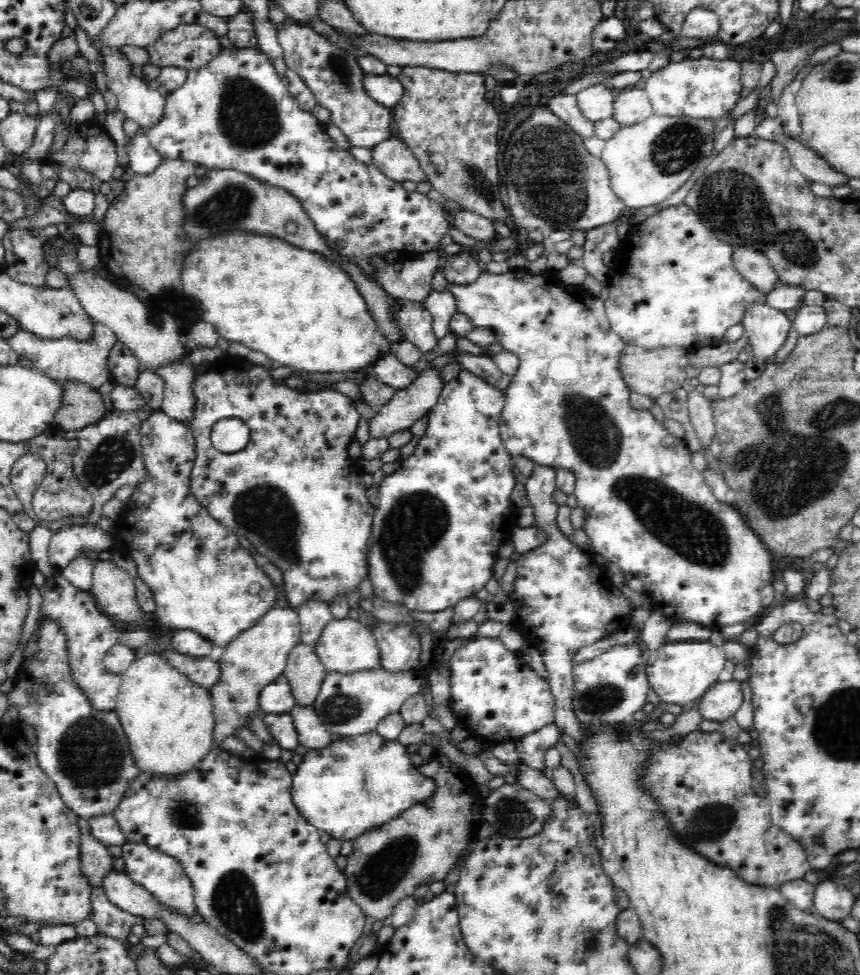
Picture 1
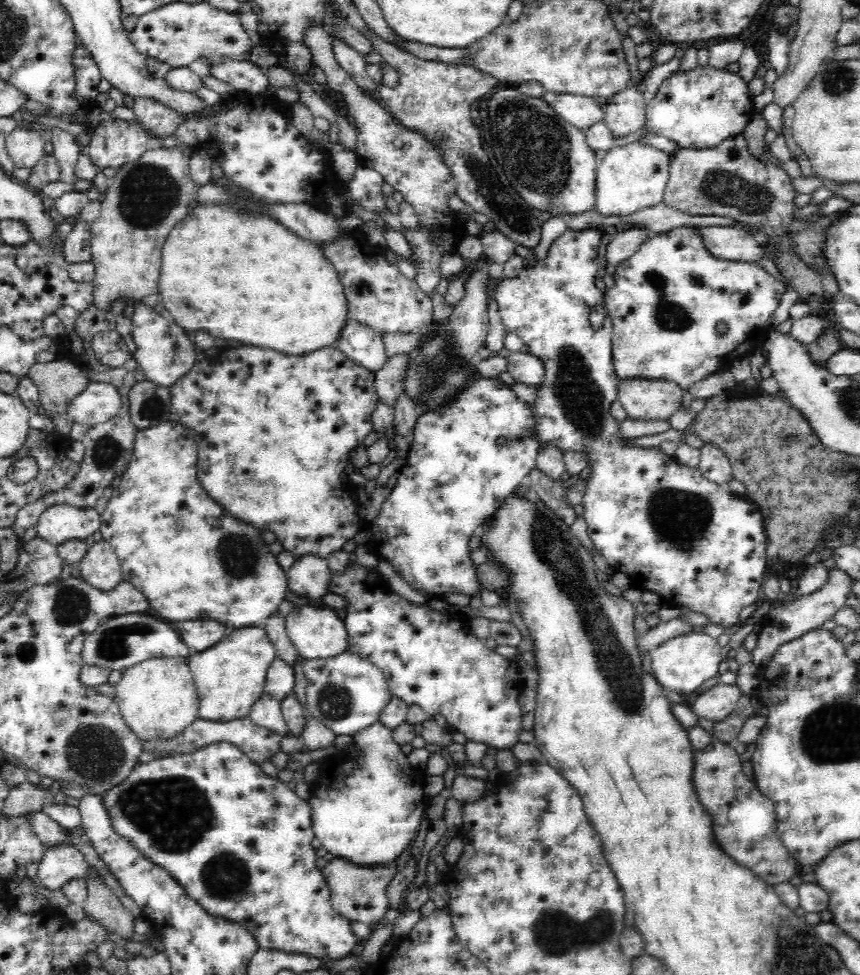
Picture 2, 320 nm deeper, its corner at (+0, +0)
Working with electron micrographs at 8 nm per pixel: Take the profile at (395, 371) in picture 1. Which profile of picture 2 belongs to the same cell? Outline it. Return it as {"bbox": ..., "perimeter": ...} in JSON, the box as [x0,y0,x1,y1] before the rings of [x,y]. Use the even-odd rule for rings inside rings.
{"bbox":[334,319,387,372],"perimeter":[[[347,319],[334,345],[360,366],[376,372],[387,360],[382,335],[356,320]]]}

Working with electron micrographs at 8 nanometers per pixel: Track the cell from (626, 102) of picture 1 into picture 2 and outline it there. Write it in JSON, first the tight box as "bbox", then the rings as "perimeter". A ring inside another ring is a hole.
{"bbox":[603,87,646,138],"perimeter":[[[626,87],[603,104],[603,121],[614,138],[628,136],[645,126],[646,96],[636,87]]]}

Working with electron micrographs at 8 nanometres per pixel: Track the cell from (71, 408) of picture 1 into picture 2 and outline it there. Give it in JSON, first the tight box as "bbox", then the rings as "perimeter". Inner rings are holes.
{"bbox":[27,358,88,440],"perimeter":[[[58,358],[52,362],[36,362],[30,366],[27,374],[28,379],[36,385],[39,390],[41,406],[48,412],[54,423],[54,433],[64,436],[70,440],[70,432],[73,422],[66,413],[66,406],[86,388],[88,379],[82,369],[76,365],[73,358]]]}

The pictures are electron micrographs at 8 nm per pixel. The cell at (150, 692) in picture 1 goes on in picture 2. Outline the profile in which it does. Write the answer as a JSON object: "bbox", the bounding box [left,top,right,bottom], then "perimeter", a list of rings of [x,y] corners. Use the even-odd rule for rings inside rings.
{"bbox":[114,658,199,741],"perimeter":[[[152,658],[122,672],[114,701],[126,724],[141,741],[166,740],[186,729],[198,717],[199,697],[188,665],[189,658]]]}

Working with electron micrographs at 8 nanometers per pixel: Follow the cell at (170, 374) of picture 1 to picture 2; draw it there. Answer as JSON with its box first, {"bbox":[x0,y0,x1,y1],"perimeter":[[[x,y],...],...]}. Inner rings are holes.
{"bbox":[130,301,198,387],"perimeter":[[[141,301],[134,304],[130,323],[132,323],[132,330],[130,330],[132,341],[137,350],[133,355],[139,368],[145,372],[147,380],[168,387],[188,373],[196,363],[198,347],[184,334],[184,330],[180,326],[174,324],[172,316],[164,318]]]}

